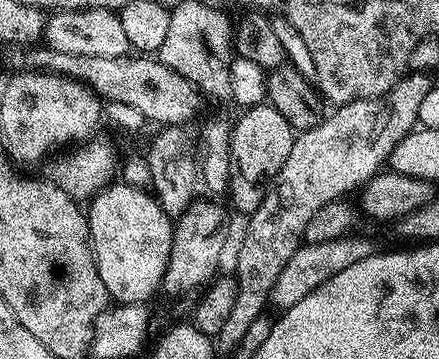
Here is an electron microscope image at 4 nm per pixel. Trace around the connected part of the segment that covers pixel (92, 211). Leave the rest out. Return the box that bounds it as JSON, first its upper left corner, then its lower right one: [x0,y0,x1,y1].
[87,183,175,304]

